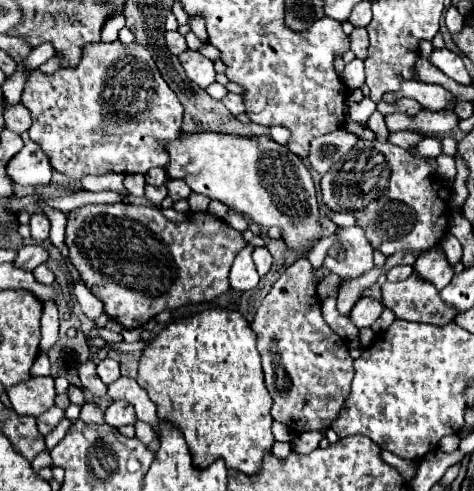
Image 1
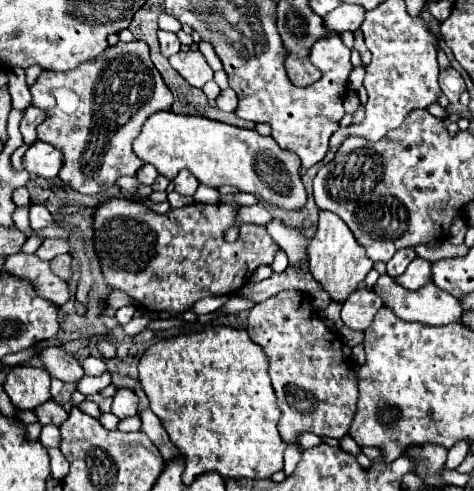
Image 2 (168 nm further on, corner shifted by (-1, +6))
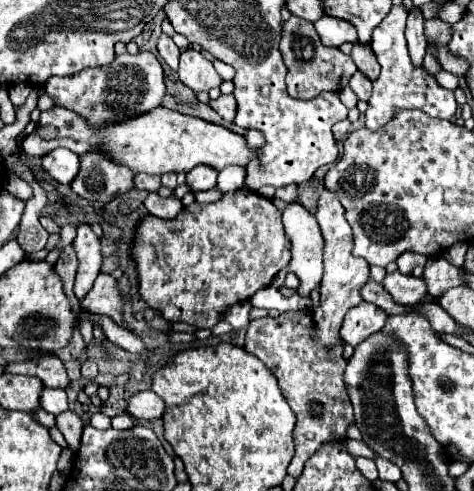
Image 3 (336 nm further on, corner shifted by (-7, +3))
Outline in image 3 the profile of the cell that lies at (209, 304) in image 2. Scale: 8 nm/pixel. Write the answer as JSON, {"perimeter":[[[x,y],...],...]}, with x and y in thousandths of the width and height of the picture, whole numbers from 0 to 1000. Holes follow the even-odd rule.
{"perimeter":[[[525,613],[492,621],[470,642],[470,654],[483,658],[483,662],[492,662],[492,670],[521,670],[521,662],[525,662],[525,633],[530,633],[530,617]]]}

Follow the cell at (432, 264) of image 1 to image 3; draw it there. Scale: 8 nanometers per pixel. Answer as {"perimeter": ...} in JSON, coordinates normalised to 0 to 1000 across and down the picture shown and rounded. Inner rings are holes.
{"perimeter":[[[842,552],[816,556],[804,580],[842,621],[876,621],[897,601],[897,576],[888,564],[863,564]]]}

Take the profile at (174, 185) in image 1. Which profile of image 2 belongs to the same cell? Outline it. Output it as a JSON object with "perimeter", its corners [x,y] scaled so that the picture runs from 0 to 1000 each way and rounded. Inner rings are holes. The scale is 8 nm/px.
{"perimeter":[[[382,346],[382,350],[373,354],[373,363],[365,367],[365,375],[369,375],[369,387],[373,387],[378,395],[386,395],[386,399],[407,399],[411,387],[416,387],[416,379],[420,379],[416,363],[411,363],[399,346]]]}

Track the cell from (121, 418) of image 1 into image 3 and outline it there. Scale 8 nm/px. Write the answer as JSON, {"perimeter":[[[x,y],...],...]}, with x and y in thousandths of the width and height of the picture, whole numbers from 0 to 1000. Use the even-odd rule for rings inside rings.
{"perimeter":[[[297,796],[285,800],[272,817],[268,817],[268,841],[285,853],[306,853],[306,857],[323,857],[344,849],[348,837],[348,821],[344,813],[331,809],[331,800],[323,796]]]}

